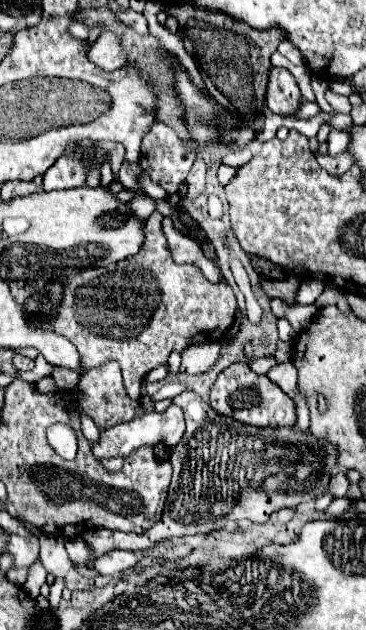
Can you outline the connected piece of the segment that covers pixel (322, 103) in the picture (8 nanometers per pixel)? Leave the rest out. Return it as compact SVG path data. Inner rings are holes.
M312 74L311 86L313 88L315 96L316 96L316 102L320 106L321 110L323 112L327 112L327 113L331 114L331 112L333 112L333 110L331 110L331 106L329 105L329 103L327 103L327 101L325 99L325 95L324 95L326 89L328 88L327 81L320 76Z

